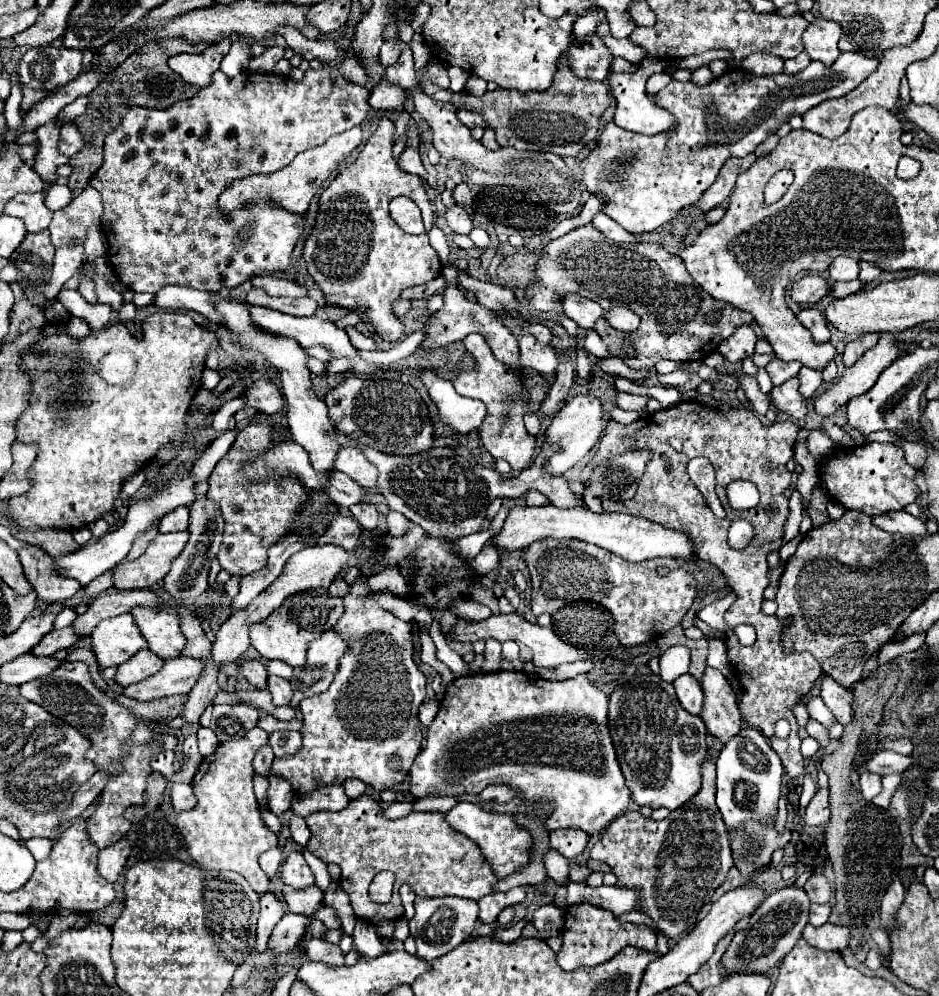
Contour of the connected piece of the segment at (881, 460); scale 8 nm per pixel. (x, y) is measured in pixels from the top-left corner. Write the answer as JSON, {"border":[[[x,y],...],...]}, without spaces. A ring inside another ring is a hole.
{"border":[[[868,442],[849,452],[837,452],[819,464],[819,474],[837,502],[847,510],[859,510],[869,516],[903,510],[919,496],[919,488],[913,484],[915,468],[905,462],[903,450],[897,444]]]}

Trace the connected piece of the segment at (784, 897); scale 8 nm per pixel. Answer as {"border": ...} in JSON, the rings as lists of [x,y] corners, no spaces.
{"border":[[[787,886],[769,894],[761,908],[751,914],[749,924],[737,930],[725,956],[721,958],[721,976],[731,976],[733,972],[761,972],[769,974],[775,964],[795,946],[809,918],[809,898],[803,888]]]}

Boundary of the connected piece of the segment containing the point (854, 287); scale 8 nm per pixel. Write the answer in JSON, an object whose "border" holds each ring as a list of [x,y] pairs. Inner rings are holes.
{"border":[[[861,280],[837,282],[837,284],[833,284],[829,296],[831,296],[831,298],[845,298],[845,296],[849,296],[849,294],[853,294],[853,292],[859,292],[863,286],[865,286],[865,284],[863,284]]]}

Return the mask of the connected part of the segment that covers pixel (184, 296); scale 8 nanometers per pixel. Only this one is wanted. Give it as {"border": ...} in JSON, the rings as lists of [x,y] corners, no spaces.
{"border":[[[165,286],[159,292],[155,292],[153,304],[165,310],[193,310],[203,314],[211,322],[221,324],[221,316],[217,316],[217,310],[209,298],[209,292],[181,288],[181,286]]]}

